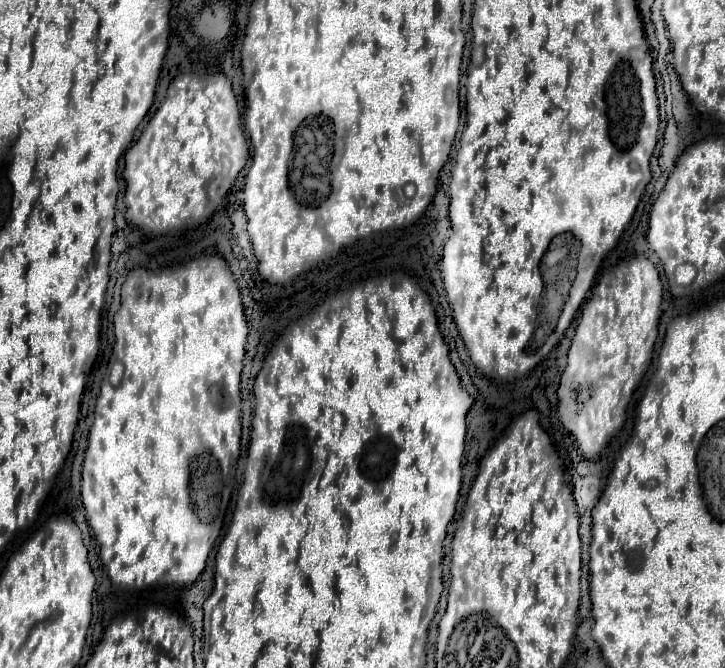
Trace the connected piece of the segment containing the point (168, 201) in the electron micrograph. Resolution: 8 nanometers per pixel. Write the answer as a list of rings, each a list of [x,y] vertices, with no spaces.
[[[221,72],[177,74],[163,104],[125,154],[127,220],[147,234],[207,222],[245,160],[247,142],[231,80]]]

